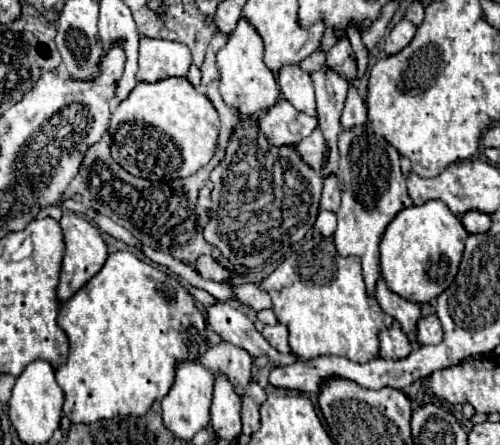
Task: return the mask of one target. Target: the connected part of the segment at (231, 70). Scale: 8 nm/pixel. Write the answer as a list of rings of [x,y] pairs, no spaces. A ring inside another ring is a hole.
[[[240,17],[236,29],[228,35],[228,43],[218,51],[218,71],[220,71],[220,95],[222,99],[236,107],[242,117],[254,115],[262,109],[268,109],[278,99],[278,85],[272,71],[264,65],[264,43],[258,35],[256,27],[246,19]]]

